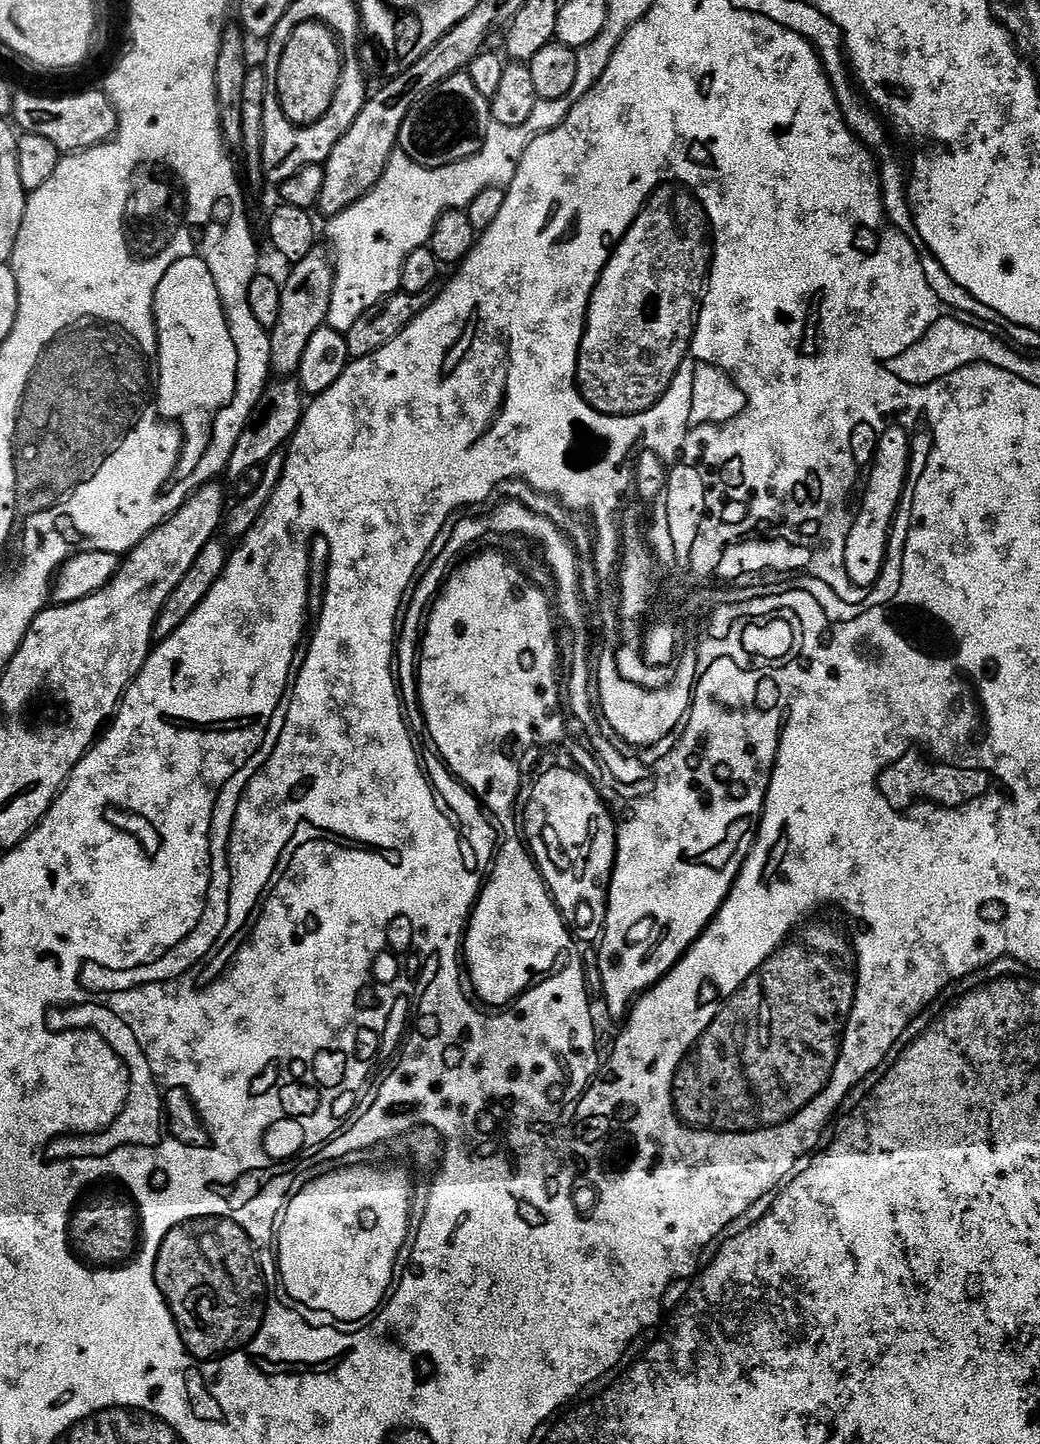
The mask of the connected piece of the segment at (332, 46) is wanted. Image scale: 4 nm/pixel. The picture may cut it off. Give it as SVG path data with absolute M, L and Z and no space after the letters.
M311 20L294 30L282 50L278 74L274 78L280 109L290 122L307 126L318 122L334 102L342 67L342 44L335 32L318 20Z

